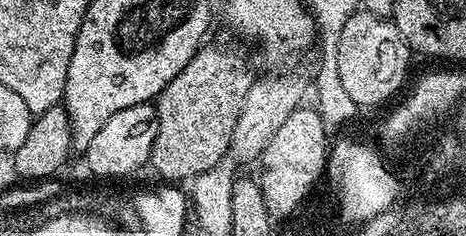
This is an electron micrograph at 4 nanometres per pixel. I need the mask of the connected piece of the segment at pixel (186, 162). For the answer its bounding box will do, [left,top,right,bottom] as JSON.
[148,45,256,183]

